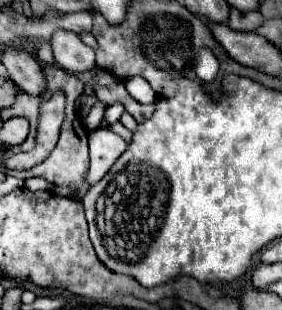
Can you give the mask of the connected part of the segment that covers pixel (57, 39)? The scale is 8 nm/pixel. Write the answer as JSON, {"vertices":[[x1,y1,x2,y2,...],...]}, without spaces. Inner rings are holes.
{"vertices":[[55,30,51,36,51,48,57,66,69,72,83,72,95,66,95,50,81,42,75,32,69,30]]}

